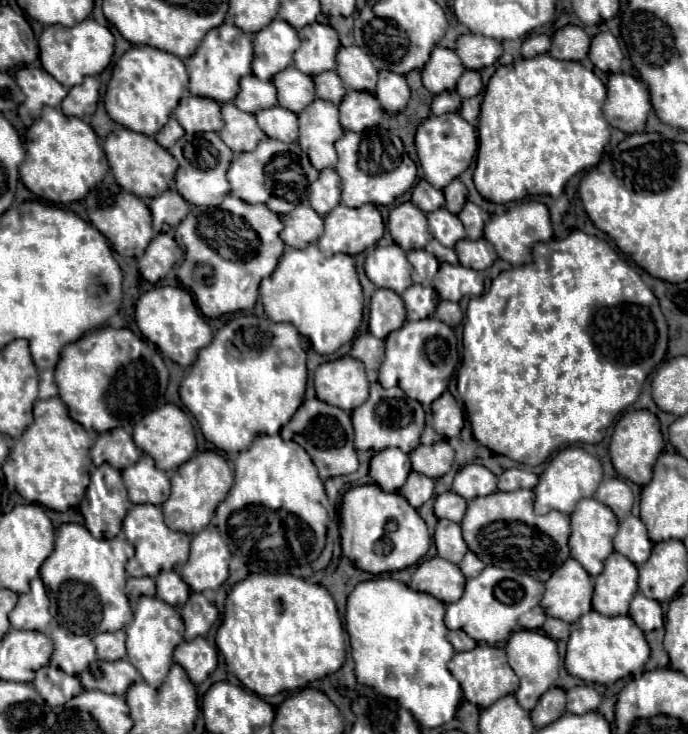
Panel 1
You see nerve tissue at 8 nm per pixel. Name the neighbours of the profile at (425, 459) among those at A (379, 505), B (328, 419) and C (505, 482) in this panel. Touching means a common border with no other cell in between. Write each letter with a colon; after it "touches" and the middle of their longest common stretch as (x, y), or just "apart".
A: apart
B: apart
C: apart

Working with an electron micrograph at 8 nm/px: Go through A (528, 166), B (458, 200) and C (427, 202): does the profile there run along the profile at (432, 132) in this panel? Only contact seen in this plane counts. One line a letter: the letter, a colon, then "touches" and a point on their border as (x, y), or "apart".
A: touches (477, 143)
B: touches (449, 183)
C: touches (432, 184)

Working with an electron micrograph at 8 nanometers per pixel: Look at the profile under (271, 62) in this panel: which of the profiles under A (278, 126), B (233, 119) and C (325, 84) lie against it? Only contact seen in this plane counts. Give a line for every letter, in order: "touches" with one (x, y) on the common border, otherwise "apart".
A: apart
B: apart
C: apart

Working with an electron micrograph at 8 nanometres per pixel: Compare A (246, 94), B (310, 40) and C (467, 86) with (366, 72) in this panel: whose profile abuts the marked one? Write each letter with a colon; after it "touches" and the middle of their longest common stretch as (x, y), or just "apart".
A: apart
B: touches (336, 56)
C: apart

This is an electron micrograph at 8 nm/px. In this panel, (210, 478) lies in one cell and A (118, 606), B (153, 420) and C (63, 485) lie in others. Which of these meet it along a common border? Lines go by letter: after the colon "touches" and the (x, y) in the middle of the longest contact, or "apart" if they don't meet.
A: apart
B: touches (182, 463)
C: apart

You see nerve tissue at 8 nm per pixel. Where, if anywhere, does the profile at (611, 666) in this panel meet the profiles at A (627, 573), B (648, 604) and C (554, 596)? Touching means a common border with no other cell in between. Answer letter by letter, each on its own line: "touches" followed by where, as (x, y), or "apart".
A: touches (608, 615)
B: touches (635, 623)
C: touches (580, 616)

